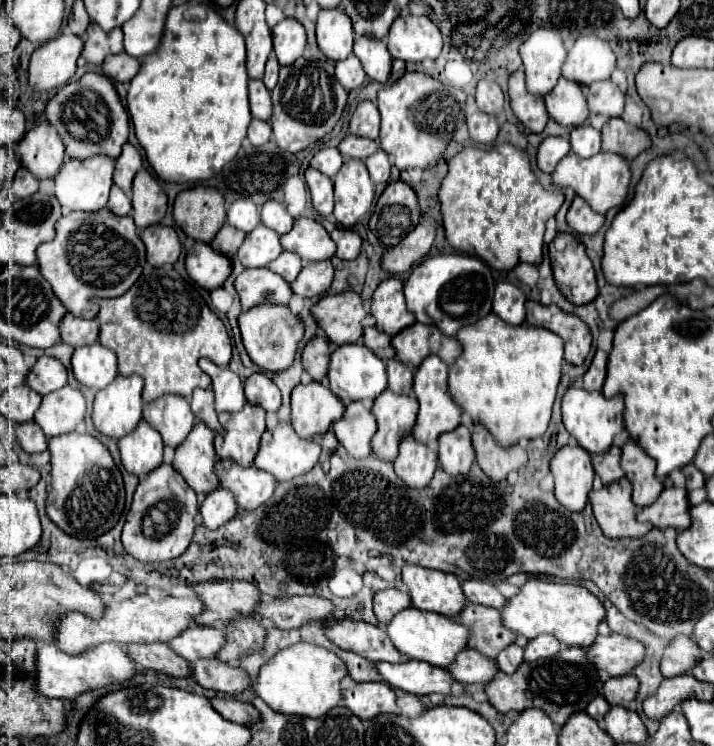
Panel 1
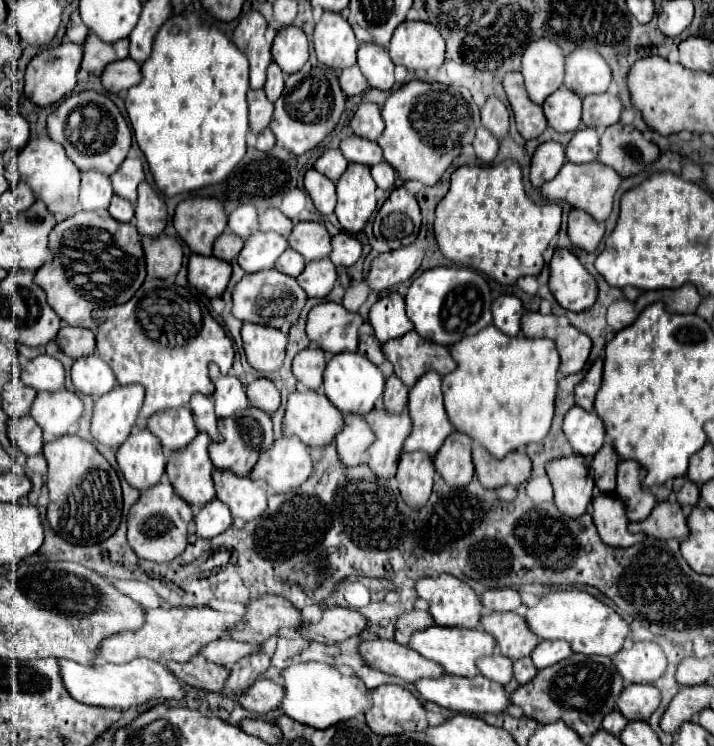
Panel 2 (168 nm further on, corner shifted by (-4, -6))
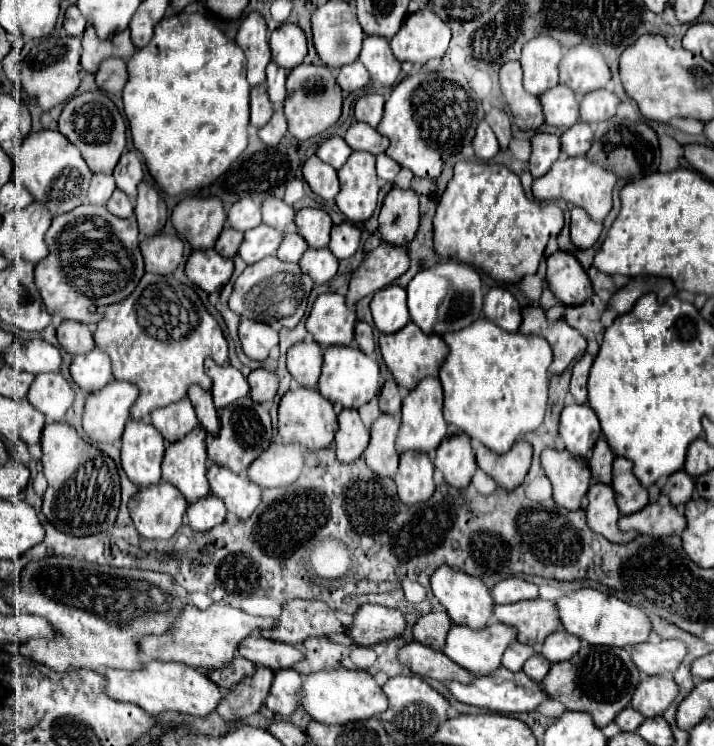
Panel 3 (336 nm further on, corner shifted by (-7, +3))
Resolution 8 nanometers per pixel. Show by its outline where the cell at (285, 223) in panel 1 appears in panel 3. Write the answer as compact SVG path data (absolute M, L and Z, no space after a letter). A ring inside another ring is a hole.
M271 196L263 202L263 222L267 226L277 228L279 232L283 232L283 228L287 224L291 224L293 218L295 218L295 210L289 204L285 204L283 200Z

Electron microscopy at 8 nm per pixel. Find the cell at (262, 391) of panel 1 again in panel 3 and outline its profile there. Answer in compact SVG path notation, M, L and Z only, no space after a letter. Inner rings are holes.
M257 368L247 376L247 382L251 386L251 398L259 404L269 402L277 396L277 388L279 388L279 378L265 370L265 368Z

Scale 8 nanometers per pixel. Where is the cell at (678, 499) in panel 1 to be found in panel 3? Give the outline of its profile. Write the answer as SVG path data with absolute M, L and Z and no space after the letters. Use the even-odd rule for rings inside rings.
M653 502L635 514L619 518L621 530L635 530L639 534L651 536L681 534L685 524L685 516L675 506L671 506L671 502Z

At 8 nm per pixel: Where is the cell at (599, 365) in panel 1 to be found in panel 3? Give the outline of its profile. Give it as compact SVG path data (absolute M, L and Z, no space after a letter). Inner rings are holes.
M583 354L583 358L573 366L571 396L575 398L577 404L587 402L587 380L589 380L591 366L593 366L593 356L591 354Z

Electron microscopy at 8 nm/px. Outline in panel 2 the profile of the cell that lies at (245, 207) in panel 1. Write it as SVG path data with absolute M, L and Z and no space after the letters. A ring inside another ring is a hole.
M250 203L236 207L228 217L228 229L242 239L248 239L250 235L254 235L258 231L256 209Z

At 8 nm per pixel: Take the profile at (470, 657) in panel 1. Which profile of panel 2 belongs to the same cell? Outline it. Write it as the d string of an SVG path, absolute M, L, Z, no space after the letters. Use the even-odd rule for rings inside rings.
M494 653L490 655L488 659L480 659L480 673L496 683L510 683L510 679L514 677L512 675L512 659L500 655L500 653Z

